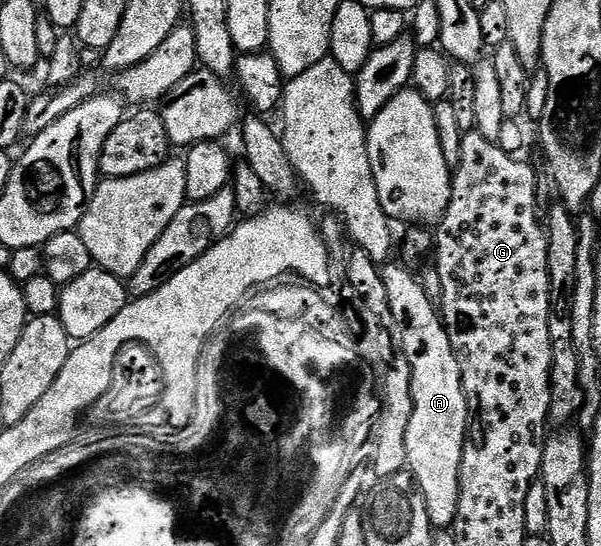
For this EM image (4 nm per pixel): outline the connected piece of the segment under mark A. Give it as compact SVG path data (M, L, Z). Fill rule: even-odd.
M391 262L381 269L381 278L387 290L388 306L394 319L393 331L398 334L397 347L408 358L410 363L410 393L414 395L414 407L410 409L410 421L406 423L406 462L408 471L414 476L425 500L425 509L431 527L436 530L451 527L459 506L460 462L466 441L466 395L462 385L462 375L452 342L442 323L439 309L430 301L426 288L409 272L409 267L401 268L397 262Z

